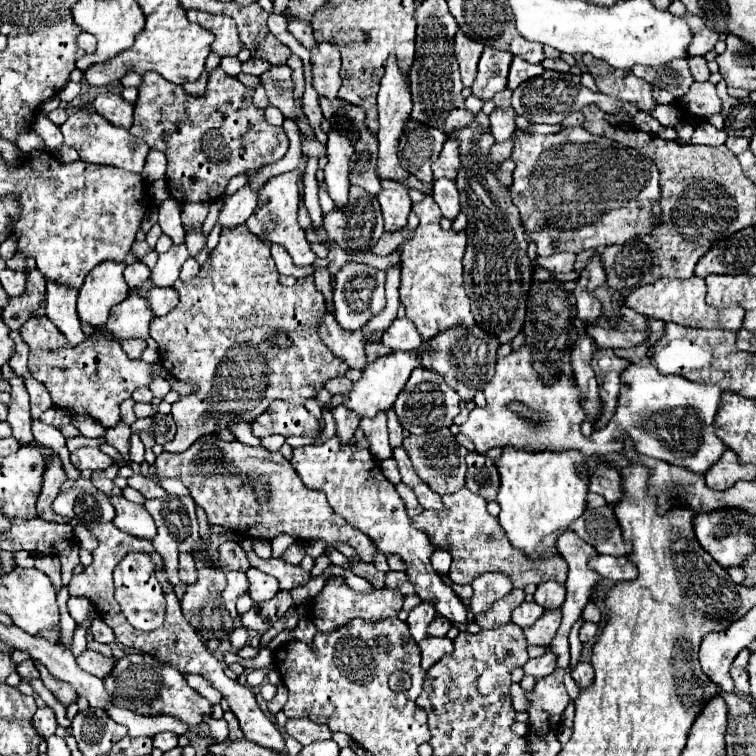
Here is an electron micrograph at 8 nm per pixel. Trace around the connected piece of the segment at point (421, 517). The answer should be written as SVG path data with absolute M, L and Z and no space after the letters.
M462 488L454 494L442 496L444 508L442 510L422 510L418 516L412 518L412 526L420 528L428 534L434 548L448 550L452 554L452 566L448 578L456 584L472 584L476 576L486 572L500 572L510 578L514 588L524 588L528 584L542 584L548 580L566 582L566 564L562 558L552 558L540 564L532 564L524 552L516 552L508 542L498 518L490 516L486 510L486 500L472 494L468 488Z

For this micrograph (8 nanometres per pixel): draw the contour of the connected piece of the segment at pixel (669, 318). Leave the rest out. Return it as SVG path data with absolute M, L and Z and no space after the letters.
M658 278L652 284L640 284L632 290L632 294L626 298L626 306L636 310L638 314L646 318L658 318L662 322L676 322L680 326L694 326L694 328L722 328L722 330L734 330L738 332L742 328L744 310L740 306L732 306L727 309L710 308L704 302L706 296L706 284L704 278Z

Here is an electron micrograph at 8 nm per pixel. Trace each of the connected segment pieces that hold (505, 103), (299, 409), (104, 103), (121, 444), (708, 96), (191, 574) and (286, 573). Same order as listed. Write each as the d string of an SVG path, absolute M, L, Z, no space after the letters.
M510 88L500 92L500 96L494 96L496 110L490 114L490 130L492 130L494 138L496 138L496 142L510 140L512 132L516 130L516 124L514 124L516 112L514 112L514 108L510 104L510 96L512 96Z
M274 400L262 416L252 422L252 434L258 438L270 434L314 438L320 434L320 422L302 404Z
M114 92L98 94L94 100L94 108L100 116L104 116L114 126L122 126L122 128L132 126L134 106L128 104L120 94L114 94Z
M120 422L116 428L106 430L104 438L106 438L106 442L116 442L118 452L128 460L128 440L130 440L130 428L128 428L128 424Z
M694 82L688 94L678 102L694 120L708 120L710 116L720 114L720 98L712 82Z
M180 554L180 580L190 586L196 584L196 566L194 566L194 558L190 554Z
M246 538L240 542L240 546L244 548L250 564L270 576L274 576L278 582L280 582L280 588L282 590L292 590L296 586L304 586L308 580L310 580L310 574L304 572L300 566L294 566L294 564L288 564L284 560L278 560L278 558L260 558L254 550L252 550L252 540Z

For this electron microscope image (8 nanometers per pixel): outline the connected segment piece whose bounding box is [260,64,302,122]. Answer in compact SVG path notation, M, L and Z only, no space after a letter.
M286 64L270 66L270 70L266 70L260 76L260 84L268 94L268 104L278 108L284 114L284 118L290 118L296 122L302 106L294 98L294 82L292 82L290 66Z

